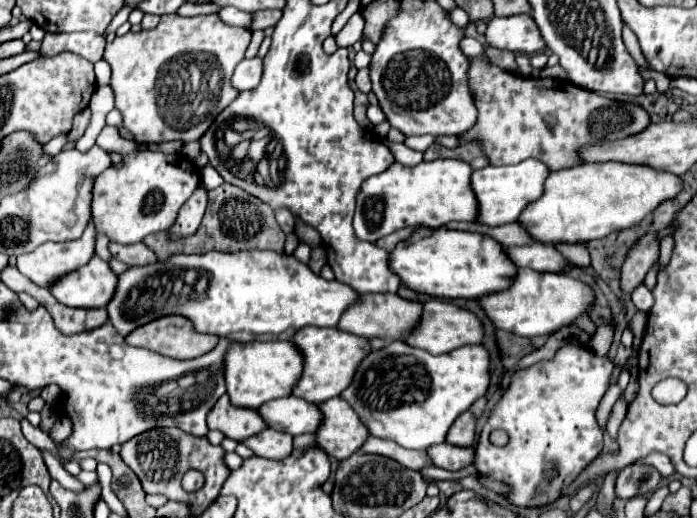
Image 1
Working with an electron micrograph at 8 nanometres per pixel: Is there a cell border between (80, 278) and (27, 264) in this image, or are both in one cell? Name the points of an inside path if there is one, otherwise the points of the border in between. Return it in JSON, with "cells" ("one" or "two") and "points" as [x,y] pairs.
{"cells":"two","points":[[49,288],[52,288],[52,285],[55,285],[56,281],[59,281],[62,277],[68,276],[72,274],[72,271],[86,265],[95,255]]}

